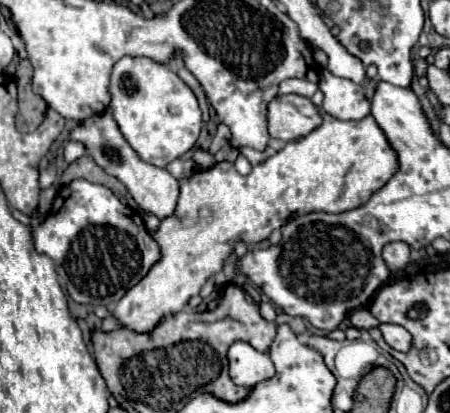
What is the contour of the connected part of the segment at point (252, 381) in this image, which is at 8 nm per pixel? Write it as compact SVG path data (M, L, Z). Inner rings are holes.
M235 342L229 348L229 374L237 386L253 388L275 374L269 354L255 350L251 344Z

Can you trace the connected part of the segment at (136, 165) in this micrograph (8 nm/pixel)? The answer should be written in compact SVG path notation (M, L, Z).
M109 110L95 114L93 118L87 118L81 124L77 124L77 128L71 132L71 140L83 142L87 146L87 154L107 174L119 178L125 184L125 188L129 190L133 200L139 204L141 214L153 214L159 220L165 220L167 216L171 216L171 212L175 212L175 204L179 198L179 180L173 178L167 170L143 162L137 156L137 152L129 146L129 142L123 138L123 134L119 132L119 126L113 120Z

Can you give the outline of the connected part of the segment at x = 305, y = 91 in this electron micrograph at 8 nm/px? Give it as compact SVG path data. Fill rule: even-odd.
M285 80L279 84L279 94L299 94L311 98L317 90L317 84L309 80Z

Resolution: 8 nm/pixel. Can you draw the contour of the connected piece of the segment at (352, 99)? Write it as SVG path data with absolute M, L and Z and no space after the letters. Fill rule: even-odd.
M321 70L319 88L325 94L321 108L339 120L361 120L371 110L371 102L361 84L337 78L329 70Z

